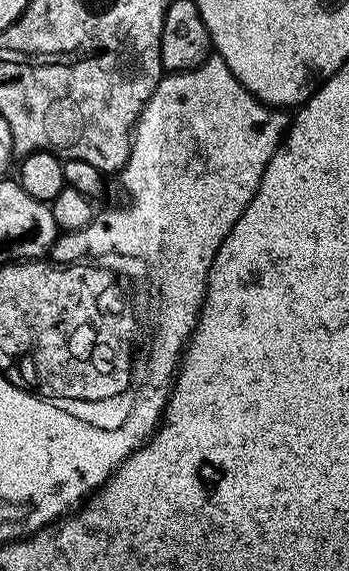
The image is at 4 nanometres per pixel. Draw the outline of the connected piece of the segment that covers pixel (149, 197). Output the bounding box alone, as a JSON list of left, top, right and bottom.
[49,57,288,302]

